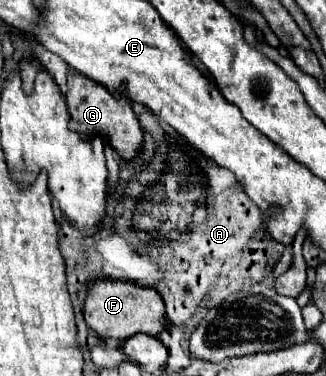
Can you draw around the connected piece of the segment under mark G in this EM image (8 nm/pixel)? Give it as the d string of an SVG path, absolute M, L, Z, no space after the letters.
M75 70L67 76L65 100L71 114L71 126L79 132L79 136L83 136L83 140L91 136L101 136L119 154L119 158L127 162L131 162L141 152L143 128L139 124L139 118L133 114L129 100L115 98L105 86L89 80L87 76Z

